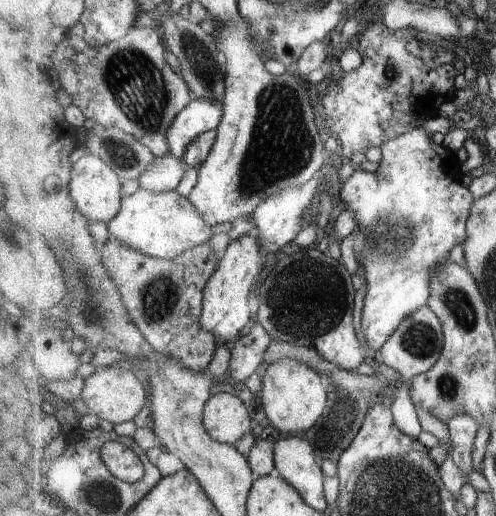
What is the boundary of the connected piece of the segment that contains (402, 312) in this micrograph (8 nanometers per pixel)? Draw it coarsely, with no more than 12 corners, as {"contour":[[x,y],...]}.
{"contour":[[422,127],[334,199],[356,216],[375,351],[467,241],[463,163]]}

